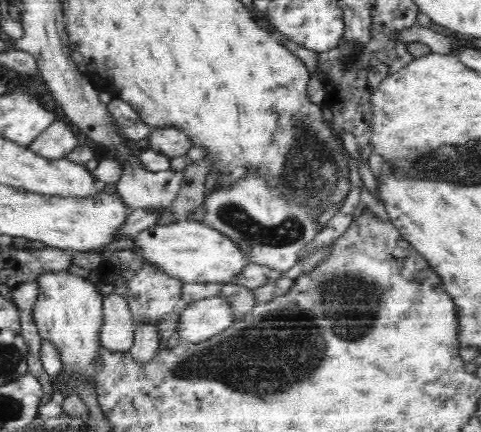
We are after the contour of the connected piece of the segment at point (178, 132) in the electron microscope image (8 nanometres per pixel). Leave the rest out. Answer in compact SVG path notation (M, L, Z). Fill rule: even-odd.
M179 126L157 127L149 136L148 148L165 153L170 158L186 155L192 146L191 136Z

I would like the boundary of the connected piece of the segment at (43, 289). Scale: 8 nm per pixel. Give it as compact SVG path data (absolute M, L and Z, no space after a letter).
M67 269L38 272L34 282L38 285L38 299L33 305L33 314L42 340L57 346L63 364L71 364L91 376L90 360L96 354L96 340L103 323L102 285L90 277L71 274Z

